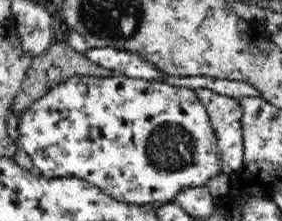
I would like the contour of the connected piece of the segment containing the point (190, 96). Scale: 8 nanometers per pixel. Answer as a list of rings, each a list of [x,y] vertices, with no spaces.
[[[111,75],[111,77],[69,77],[67,81],[55,85],[45,97],[35,101],[29,109],[29,113],[21,119],[19,123],[21,131],[21,149],[29,153],[33,159],[33,165],[41,175],[47,179],[65,179],[65,177],[75,177],[75,179],[85,179],[85,183],[91,183],[95,187],[101,187],[107,195],[111,195],[115,201],[129,203],[129,205],[165,205],[175,201],[175,195],[181,193],[183,189],[189,187],[205,187],[209,179],[215,175],[221,175],[221,155],[217,151],[217,133],[211,125],[211,117],[207,113],[207,105],[197,97],[195,89],[189,87],[173,87],[169,83],[161,81],[149,81],[149,79],[131,79],[131,77],[121,77],[121,75]]]

